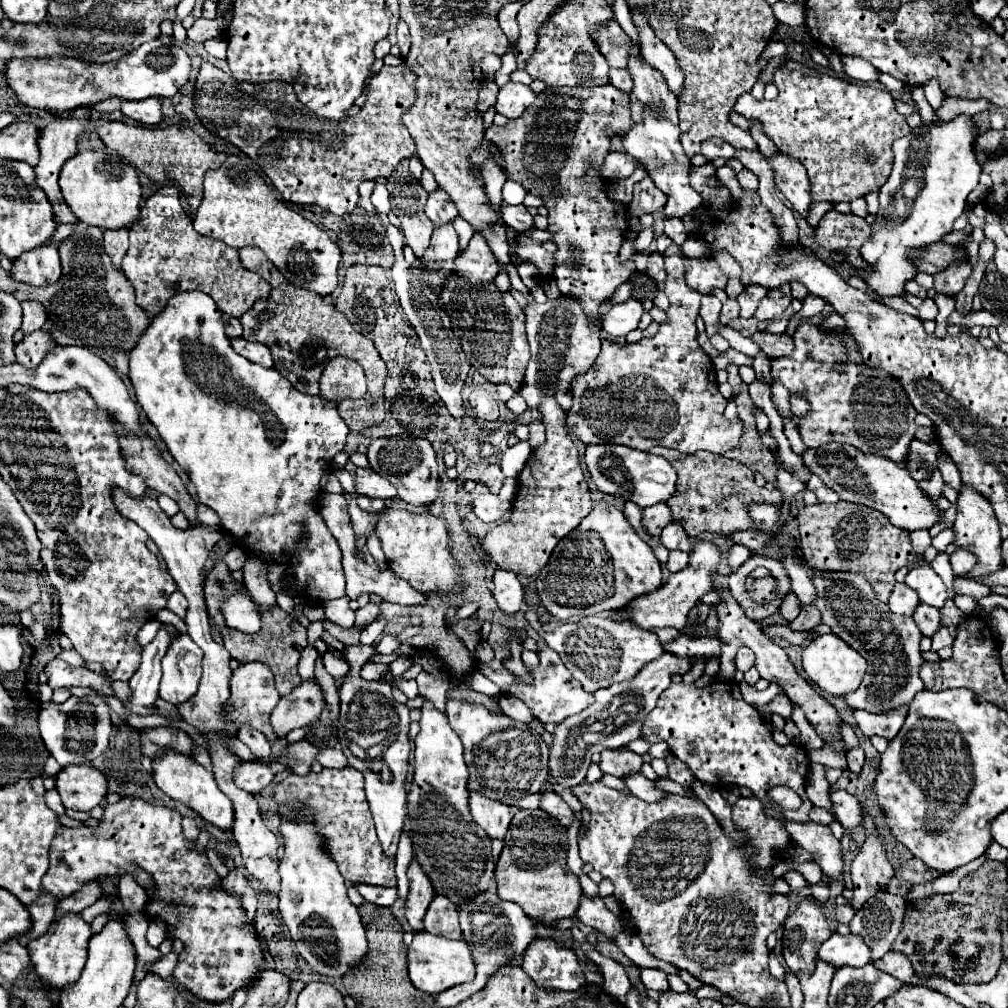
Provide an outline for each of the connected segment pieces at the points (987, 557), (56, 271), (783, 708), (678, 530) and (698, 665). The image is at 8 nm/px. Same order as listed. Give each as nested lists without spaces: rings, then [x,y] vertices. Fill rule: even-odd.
[[[966,485],[962,487],[960,495],[958,495],[958,501],[956,501],[956,521],[954,521],[954,545],[958,549],[966,549],[970,553],[976,555],[978,563],[974,565],[974,569],[968,573],[968,577],[972,581],[982,581],[986,575],[1002,569],[1004,565],[1004,559],[1002,559],[1002,551],[1000,551],[1000,543],[1002,543],[1002,537],[1000,537],[1000,523],[996,521],[994,513],[992,513],[992,505],[988,505],[988,501],[984,501],[984,497],[980,497],[974,489],[966,489]]]
[[[44,245],[28,253],[22,253],[12,261],[12,269],[10,269],[10,277],[14,281],[34,285],[34,287],[56,283],[60,273],[62,273],[62,267],[60,267],[56,245]]]
[[[786,693],[776,695],[776,697],[772,699],[772,703],[776,703],[776,705],[774,705],[774,713],[780,711],[780,715],[782,715],[784,719],[790,719],[790,717],[792,717],[792,709],[794,709],[794,705],[792,705],[792,701],[790,701],[790,697],[788,697]]]
[[[668,523],[668,527],[664,527],[664,531],[660,535],[660,541],[668,551],[672,551],[672,549],[690,551],[690,537],[684,533],[682,525]]]
[[[692,657],[694,667],[684,675],[684,683],[694,683],[700,675],[704,675],[704,657]]]

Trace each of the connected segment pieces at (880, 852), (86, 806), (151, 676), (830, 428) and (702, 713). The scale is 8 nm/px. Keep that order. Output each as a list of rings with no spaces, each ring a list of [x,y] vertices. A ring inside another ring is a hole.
[[[866,817],[866,831],[868,831],[868,839],[852,861],[854,895],[850,905],[854,911],[862,909],[862,905],[876,893],[886,891],[890,879],[894,877],[894,869],[888,863],[884,845],[870,817]]]
[[[66,765],[56,775],[56,791],[66,809],[90,811],[106,799],[106,777],[92,765]]]
[[[168,625],[160,627],[154,641],[150,641],[144,647],[140,669],[128,681],[132,695],[130,695],[130,699],[122,701],[128,715],[152,715],[154,709],[156,709],[154,703],[158,699],[158,683],[160,683],[160,677],[162,677],[160,659],[166,655],[166,649],[172,641],[166,627]]]
[[[802,323],[794,339],[794,351],[788,357],[772,359],[772,377],[780,379],[788,391],[804,393],[812,411],[802,417],[800,435],[808,449],[828,443],[848,443],[866,455],[882,455],[894,463],[904,463],[916,433],[916,411],[908,405],[904,389],[886,373],[866,369],[860,361],[856,341],[848,333],[824,333],[816,325]]]
[[[712,681],[704,687],[672,683],[658,699],[658,705],[648,713],[642,725],[642,739],[648,743],[664,741],[670,753],[690,767],[694,777],[708,785],[744,785],[764,805],[778,807],[790,821],[810,821],[808,811],[812,801],[806,797],[806,775],[810,759],[806,749],[798,745],[780,747],[772,741],[760,713],[742,699],[740,685],[736,681]],[[776,785],[788,785],[802,799],[800,809],[782,809],[768,797],[768,791]]]

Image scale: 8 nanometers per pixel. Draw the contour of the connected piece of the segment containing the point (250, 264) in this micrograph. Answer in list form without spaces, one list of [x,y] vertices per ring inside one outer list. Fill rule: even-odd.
[[[256,247],[240,249],[240,261],[244,269],[258,273],[262,279],[266,279],[272,285],[270,299],[256,301],[250,313],[244,313],[244,317],[240,317],[240,323],[244,327],[242,337],[270,347],[274,357],[274,369],[280,371],[284,377],[288,377],[288,381],[292,381],[292,385],[302,393],[304,389],[306,391],[318,389],[320,375],[332,357],[344,355],[358,361],[368,377],[368,393],[358,401],[344,399],[344,403],[340,403],[340,417],[346,421],[350,431],[358,433],[372,425],[380,425],[386,413],[384,395],[382,395],[386,379],[386,363],[382,361],[374,343],[362,333],[354,331],[348,319],[340,311],[336,311],[334,305],[328,305],[320,295],[296,289],[294,285],[284,281],[284,277],[280,277],[280,271],[268,261],[268,257],[264,257],[264,253],[260,253],[260,249]]]

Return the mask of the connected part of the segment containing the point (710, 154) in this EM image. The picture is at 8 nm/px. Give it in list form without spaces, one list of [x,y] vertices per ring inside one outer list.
[[[708,139],[702,143],[702,155],[708,159],[708,161],[714,161],[718,157],[726,157],[726,159],[732,159],[734,157],[734,147],[720,141],[720,139]]]

